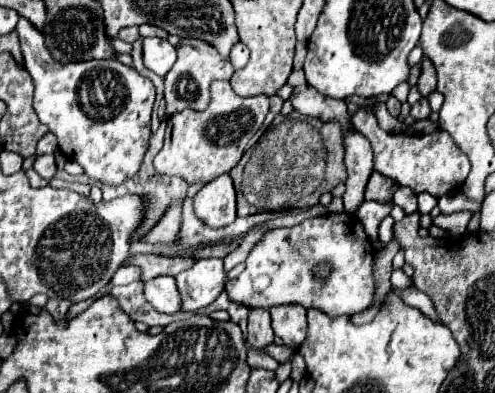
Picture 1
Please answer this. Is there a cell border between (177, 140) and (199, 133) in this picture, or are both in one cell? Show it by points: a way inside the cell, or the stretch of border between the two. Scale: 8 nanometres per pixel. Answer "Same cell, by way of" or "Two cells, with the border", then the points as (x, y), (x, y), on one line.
Same cell, by way of (188, 142)

